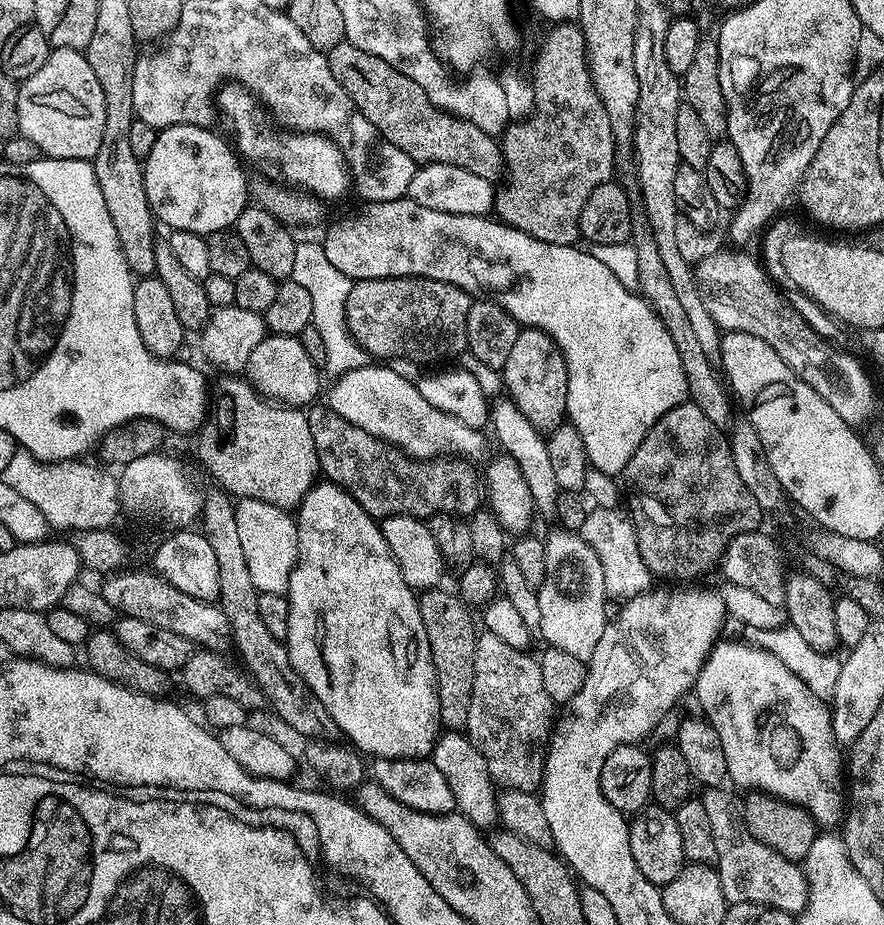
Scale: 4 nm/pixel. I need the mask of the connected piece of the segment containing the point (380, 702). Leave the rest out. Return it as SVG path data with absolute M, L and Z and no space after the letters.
M317 482L312 489L304 495L304 501L298 505L295 513L296 529L298 530L298 558L294 570L290 574L288 583L288 605L290 606L290 634L287 638L288 653L294 670L318 694L318 702L326 706L330 718L340 728L346 737L347 743L361 753L375 758L428 758L432 755L432 747L436 745L436 737L441 735L440 711L438 710L438 698L436 697L436 675L434 674L434 662L430 654L430 642L426 642L426 626L422 626L422 614L420 613L420 601L417 593L402 578L402 570L398 570L398 562L390 554L390 546L386 546L386 538L382 538L379 523L368 515L346 490L342 490L337 484L331 482Z

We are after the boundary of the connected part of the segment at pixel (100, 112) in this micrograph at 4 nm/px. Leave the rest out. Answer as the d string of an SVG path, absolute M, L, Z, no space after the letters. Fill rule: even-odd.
M53 48L46 58L42 70L19 85L16 101L18 102L19 135L30 138L45 157L53 160L95 161L98 148L102 146L102 130L106 130L106 98L87 55L78 48Z

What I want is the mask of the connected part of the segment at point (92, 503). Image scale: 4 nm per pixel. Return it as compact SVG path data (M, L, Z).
M17 450L2 474L6 486L11 486L22 498L38 506L48 524L64 532L83 534L100 528L111 529L116 515L121 515L120 486L115 475L103 472L95 463L89 468L59 468L55 462L35 460L30 453Z

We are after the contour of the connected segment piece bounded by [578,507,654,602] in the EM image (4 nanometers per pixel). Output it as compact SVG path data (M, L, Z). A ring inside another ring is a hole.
M593 507L578 533L602 562L602 574L606 577L606 594L612 602L633 600L638 594L647 592L654 584L653 574L646 562L642 562L642 554L638 550L636 529L631 519L622 513L620 510Z

